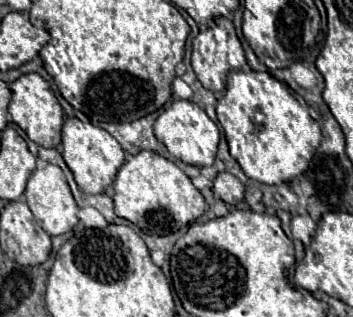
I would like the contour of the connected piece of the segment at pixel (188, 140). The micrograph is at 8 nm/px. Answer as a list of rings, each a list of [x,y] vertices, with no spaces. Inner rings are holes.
[[[172,100],[168,108],[156,118],[154,132],[174,158],[192,166],[212,166],[218,150],[220,130],[198,104],[190,100]]]

